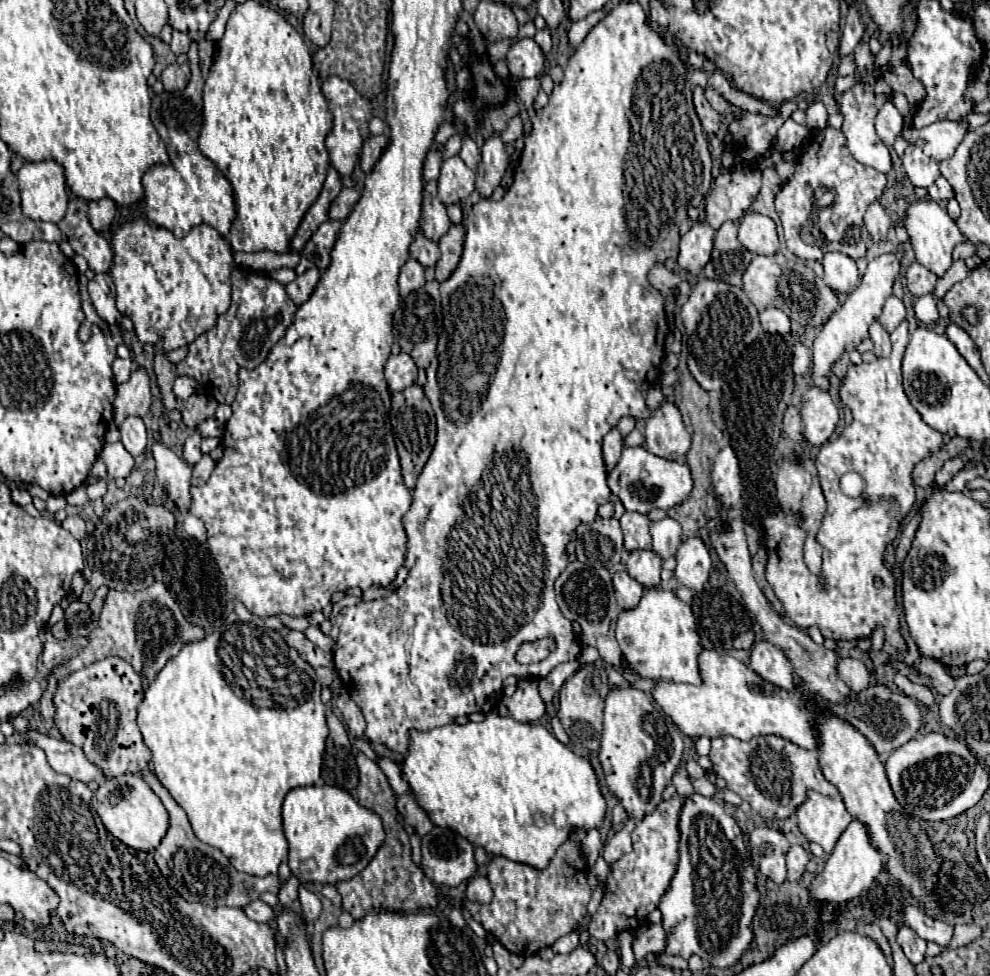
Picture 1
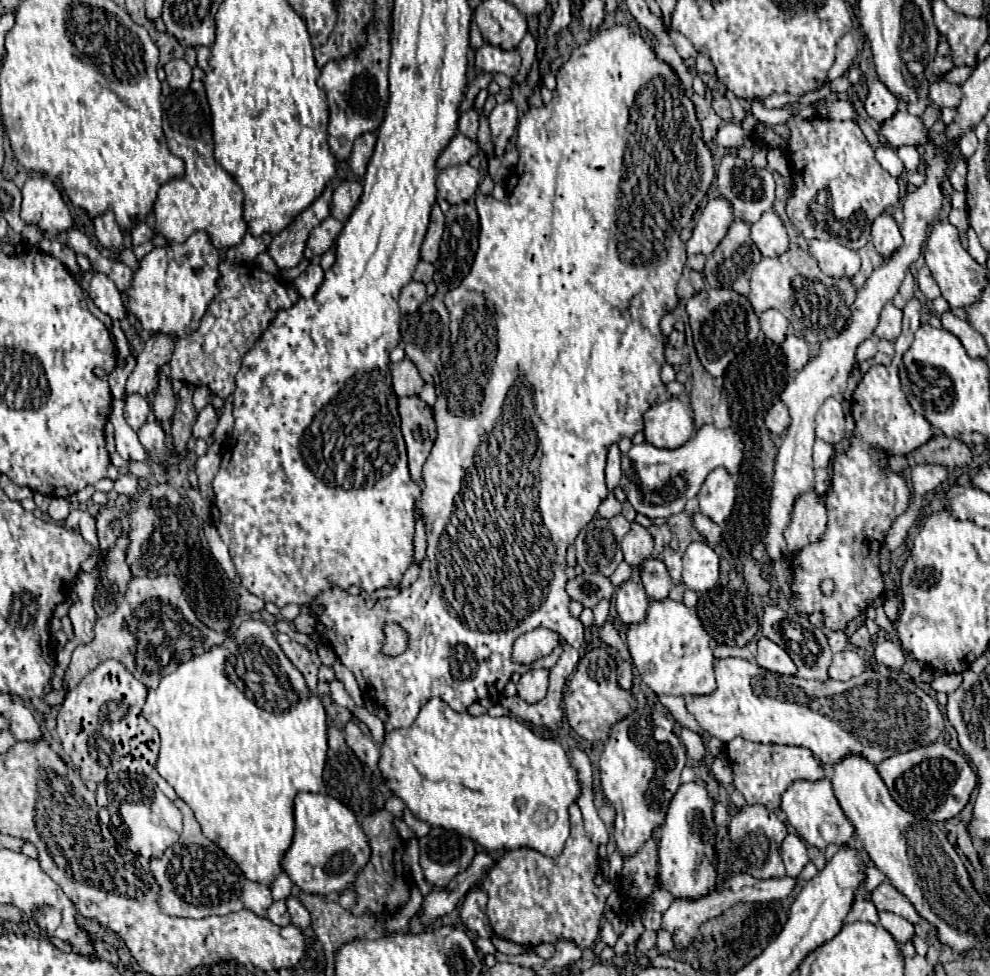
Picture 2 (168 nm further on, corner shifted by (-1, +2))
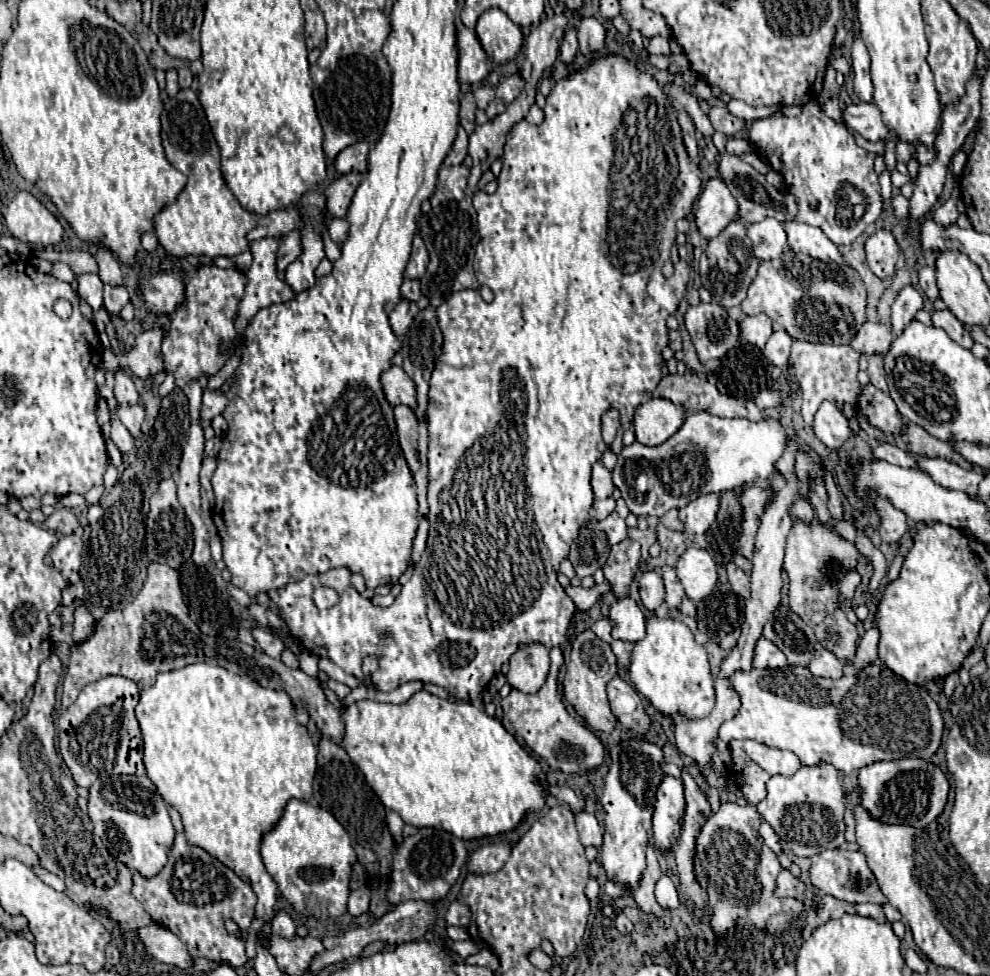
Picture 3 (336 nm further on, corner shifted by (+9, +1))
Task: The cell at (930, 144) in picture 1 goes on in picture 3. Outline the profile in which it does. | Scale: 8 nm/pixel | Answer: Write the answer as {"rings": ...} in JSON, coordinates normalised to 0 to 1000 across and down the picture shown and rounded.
{"rings":[[[868,105],[868,107],[856,107],[849,117],[849,125],[858,135],[870,137],[874,143],[886,145],[896,139],[896,129],[890,123],[890,115],[884,107]]]}

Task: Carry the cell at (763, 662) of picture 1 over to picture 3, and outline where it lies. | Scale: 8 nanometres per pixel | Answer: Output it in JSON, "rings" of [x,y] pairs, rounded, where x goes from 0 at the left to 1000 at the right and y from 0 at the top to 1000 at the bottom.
{"rings":[[[767,654],[763,662],[761,682],[763,684],[791,684],[795,682],[795,674],[781,658],[777,658],[775,654]]]}

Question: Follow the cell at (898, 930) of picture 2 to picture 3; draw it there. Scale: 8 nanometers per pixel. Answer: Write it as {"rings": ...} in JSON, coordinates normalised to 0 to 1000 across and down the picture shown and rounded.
{"rings":[[[864,926],[864,932],[870,939],[878,939],[878,941],[884,941],[888,945],[896,945],[896,941],[892,939],[892,932],[890,932],[888,926]]]}

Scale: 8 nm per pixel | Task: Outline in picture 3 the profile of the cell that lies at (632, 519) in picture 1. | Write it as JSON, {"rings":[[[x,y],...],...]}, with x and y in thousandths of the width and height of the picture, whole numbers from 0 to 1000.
{"rings":[[[633,551],[617,561],[617,568],[609,580],[611,592],[617,598],[617,607],[621,613],[633,613],[641,586],[645,582],[647,561],[645,555]]]}

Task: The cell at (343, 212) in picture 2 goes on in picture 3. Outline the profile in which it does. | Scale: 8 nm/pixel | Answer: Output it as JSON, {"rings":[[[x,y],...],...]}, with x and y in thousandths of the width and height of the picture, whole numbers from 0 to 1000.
{"rings":[[[348,178],[328,193],[330,215],[336,223],[348,223],[348,219],[353,215],[353,207],[355,207],[361,191],[365,189],[365,182],[369,182],[369,178]]]}

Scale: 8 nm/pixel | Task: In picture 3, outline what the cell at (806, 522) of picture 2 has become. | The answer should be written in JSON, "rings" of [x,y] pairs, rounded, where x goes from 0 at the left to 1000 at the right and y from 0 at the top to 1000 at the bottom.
{"rings":[[[805,533],[795,549],[791,584],[797,588],[797,621],[821,643],[827,660],[841,668],[847,676],[860,676],[864,672],[868,650],[864,639],[860,639],[854,627],[847,625],[847,600],[843,596],[837,596],[831,580],[839,572],[846,572],[857,585],[863,584],[867,571],[868,566],[862,557],[849,553],[847,547],[833,541],[829,535],[815,539]]]}

